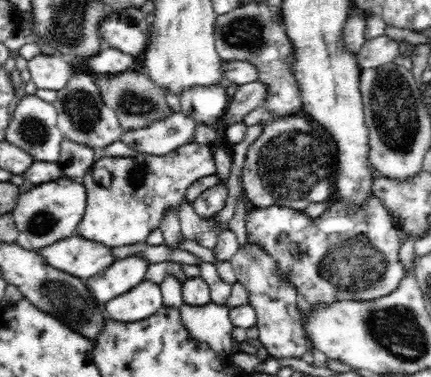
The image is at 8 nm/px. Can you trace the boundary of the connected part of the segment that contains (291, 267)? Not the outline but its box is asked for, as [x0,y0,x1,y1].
[246,192,407,308]

